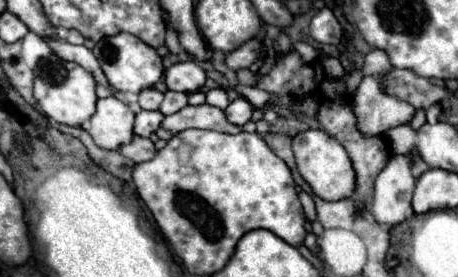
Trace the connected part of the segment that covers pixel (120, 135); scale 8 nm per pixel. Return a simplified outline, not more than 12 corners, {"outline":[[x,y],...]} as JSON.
{"outline":[[115,96],[101,98],[87,122],[99,148],[133,140],[135,114]]}

